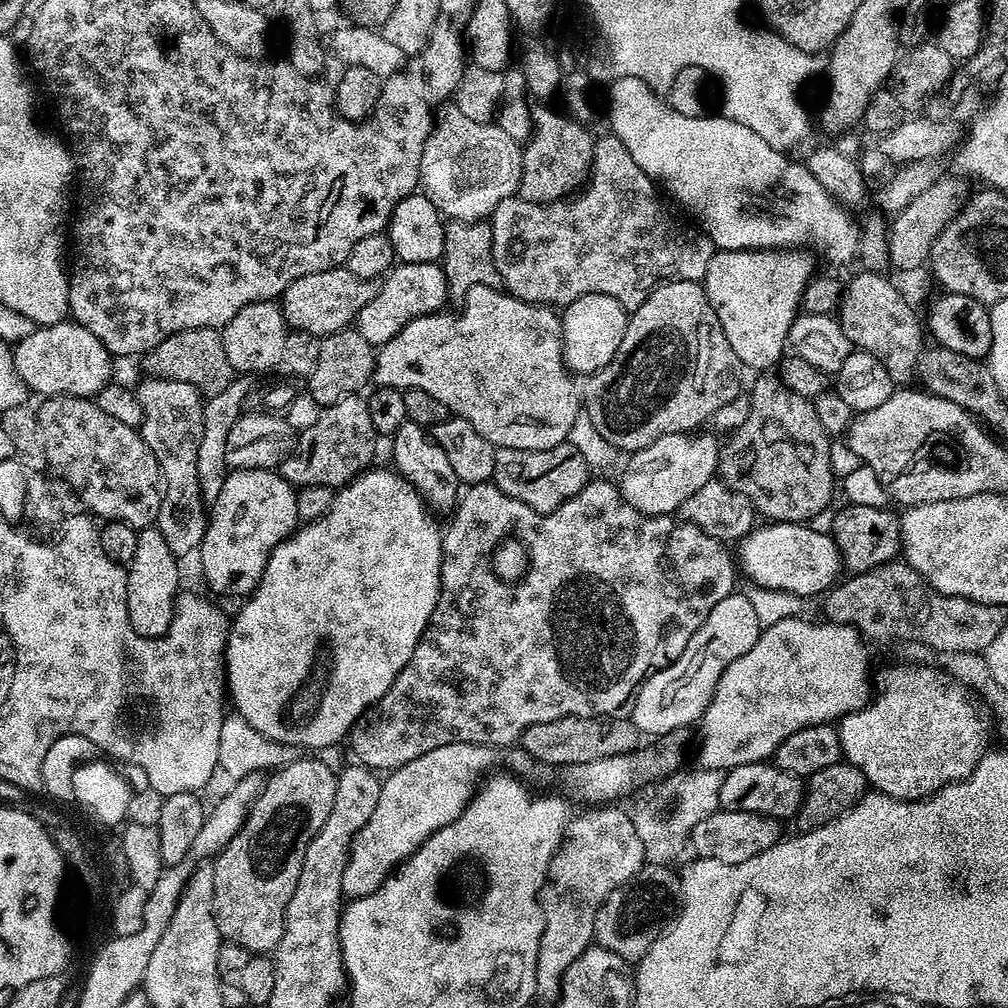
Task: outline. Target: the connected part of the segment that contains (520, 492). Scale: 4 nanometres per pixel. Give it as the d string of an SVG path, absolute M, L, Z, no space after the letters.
M567 442L550 450L518 450L517 448L496 448L494 454L494 474L491 483L510 498L530 506L536 512L558 510L574 494L578 494L590 479L590 469L586 458L574 450Z

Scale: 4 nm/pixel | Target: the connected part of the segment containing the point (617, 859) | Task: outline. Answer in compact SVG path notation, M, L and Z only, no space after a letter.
M592 806L589 812L567 821L562 832L560 847L548 863L548 875L540 887L540 909L544 915L544 933L540 939L538 962L536 963L536 994L542 1001L554 1002L560 996L562 978L574 962L594 944L594 918L600 904L618 886L632 880L634 874L643 868L646 861L642 841L638 838L635 822L631 815L626 814L618 806Z

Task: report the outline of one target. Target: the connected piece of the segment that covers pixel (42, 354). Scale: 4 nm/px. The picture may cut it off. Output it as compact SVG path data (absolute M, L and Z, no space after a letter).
M61 322L40 326L24 340L14 344L11 349L13 366L21 376L29 393L50 396L95 397L113 379L112 363L114 357L106 350L90 330L75 322Z

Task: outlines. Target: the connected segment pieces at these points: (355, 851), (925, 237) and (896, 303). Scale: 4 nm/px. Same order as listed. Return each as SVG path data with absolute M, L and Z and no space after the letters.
M451 744L438 746L438 750L430 750L395 769L389 775L392 777L381 783L378 806L374 806L370 822L352 837L346 870L342 870L341 897L353 901L378 890L430 834L457 820L482 781L495 769L496 756L497 749L486 744Z
M941 175L933 184L926 186L922 194L914 197L901 212L891 217L888 227L888 262L893 269L901 268L912 274L929 263L938 234L942 234L944 227L955 218L970 196L970 191L963 184L965 181L959 175L956 176Z
M860 270L852 281L848 280L839 300L838 319L853 349L878 358L892 381L904 386L908 379L911 381L915 377L918 358L926 347L926 332L921 317L919 320L912 309L913 301L907 295L904 297L886 277L878 272Z

